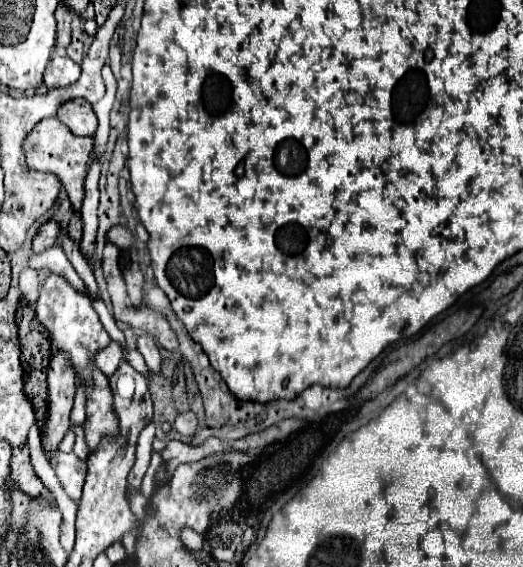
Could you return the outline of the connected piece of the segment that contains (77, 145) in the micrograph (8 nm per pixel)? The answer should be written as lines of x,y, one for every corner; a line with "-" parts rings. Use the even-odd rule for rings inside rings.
50,117
50,119
42,119
30,131
30,135
22,143
22,149
24,149
26,163
28,163
30,169
50,171
50,173
56,173
62,179
62,185
68,191
72,209
78,213
80,207
82,207
82,199
84,199
84,177
86,177
86,165
90,161
92,137
80,139
80,137
72,135
70,129
64,123
60,123
56,117

